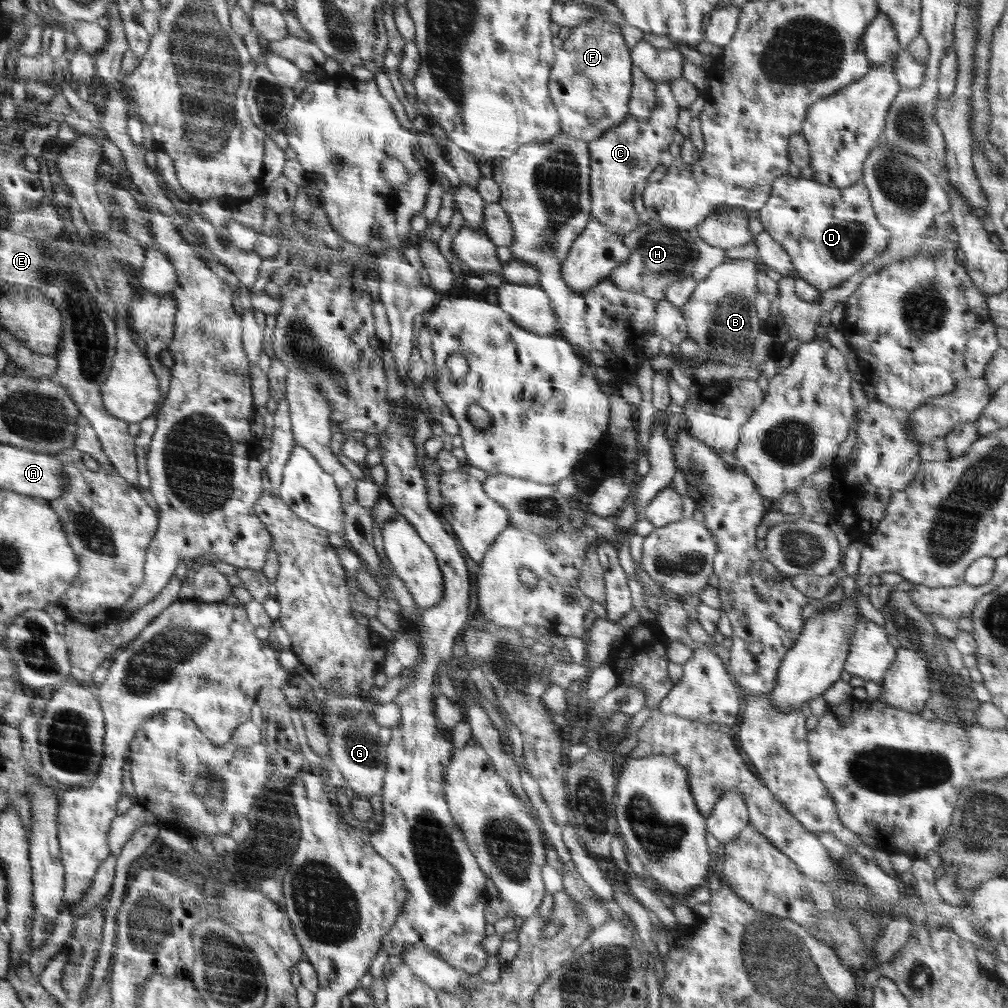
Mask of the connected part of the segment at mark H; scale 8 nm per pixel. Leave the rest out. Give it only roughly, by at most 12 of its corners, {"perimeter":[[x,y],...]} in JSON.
{"perimeter":[[642,224],[607,277],[655,302],[692,276],[689,230]]}

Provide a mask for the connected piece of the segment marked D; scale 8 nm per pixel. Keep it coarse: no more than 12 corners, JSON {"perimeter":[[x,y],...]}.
{"perimeter":[[777,179],[760,222],[794,276],[836,289],[886,250],[859,181]]}

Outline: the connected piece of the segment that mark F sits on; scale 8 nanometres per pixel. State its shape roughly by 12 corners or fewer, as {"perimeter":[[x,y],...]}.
{"perimeter":[[593,20],[555,51],[547,84],[566,136],[625,121],[631,48]]}

